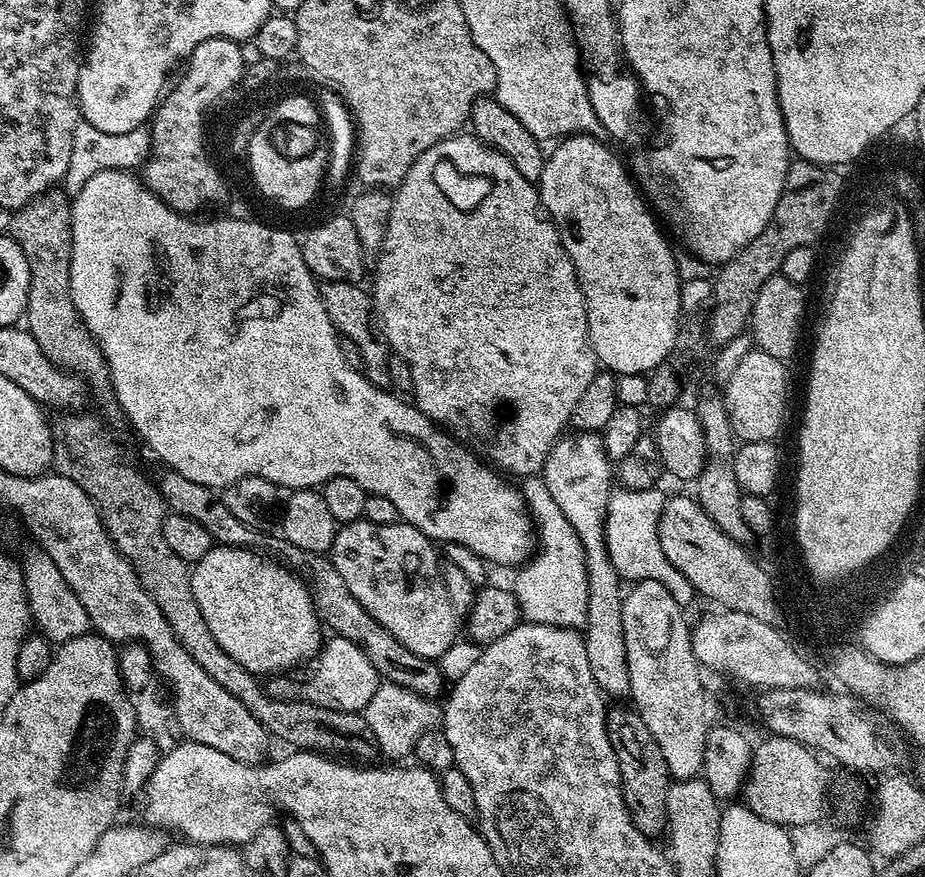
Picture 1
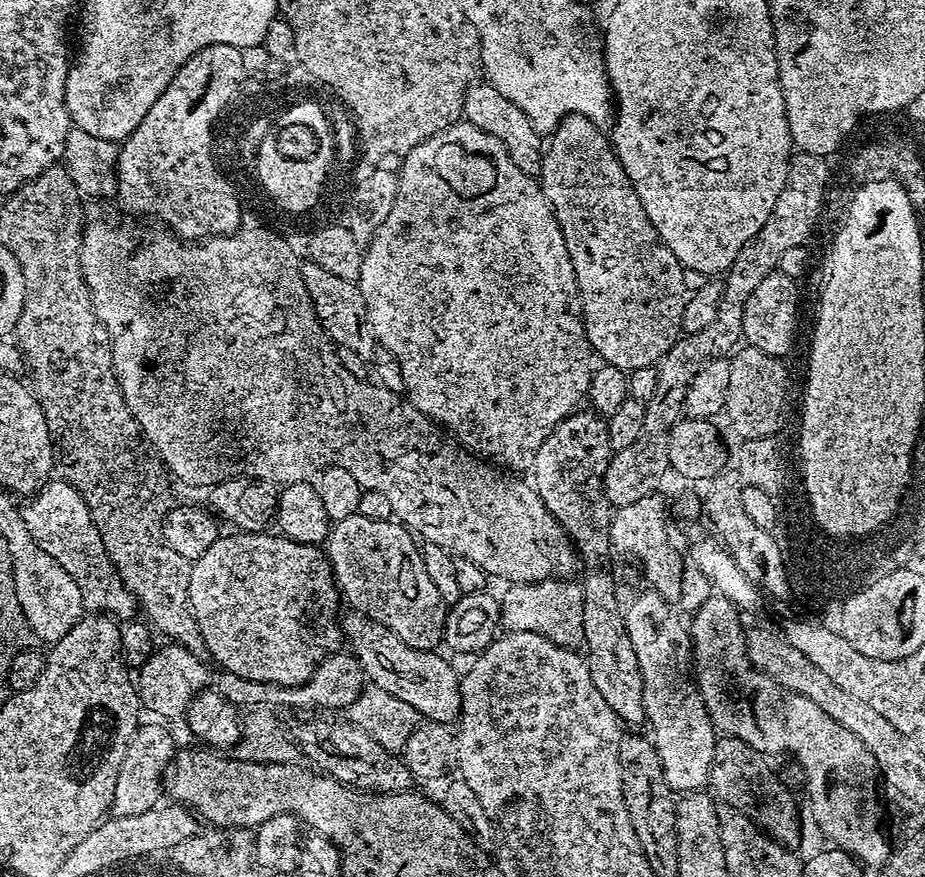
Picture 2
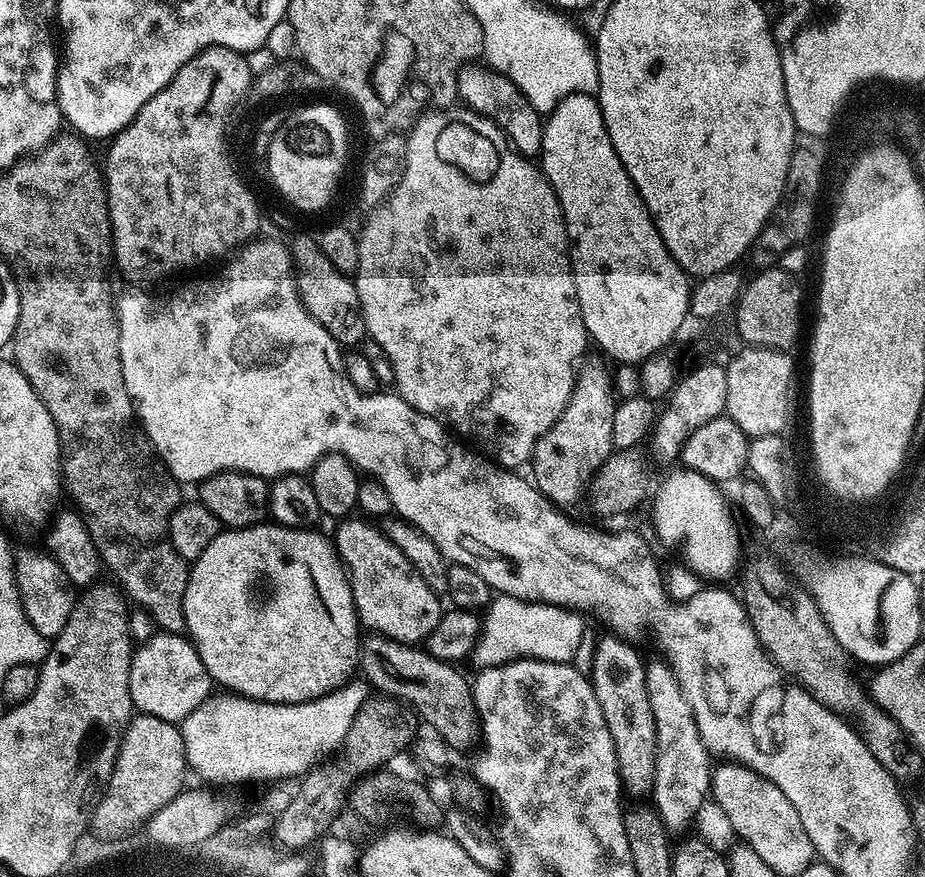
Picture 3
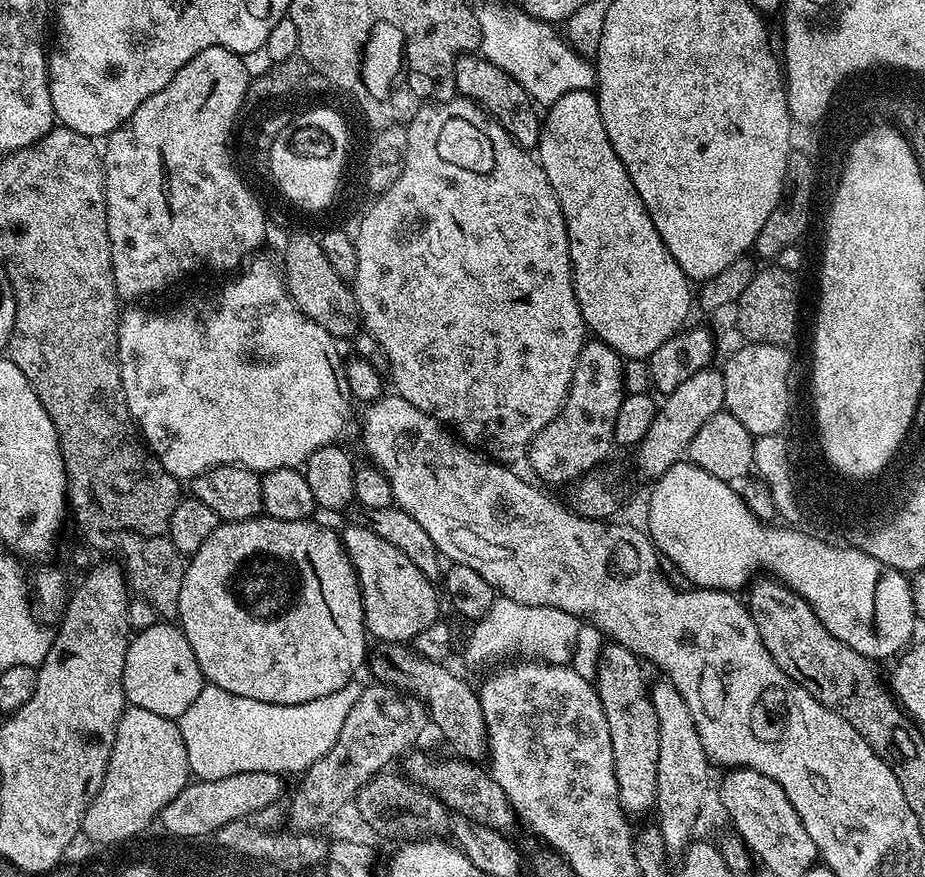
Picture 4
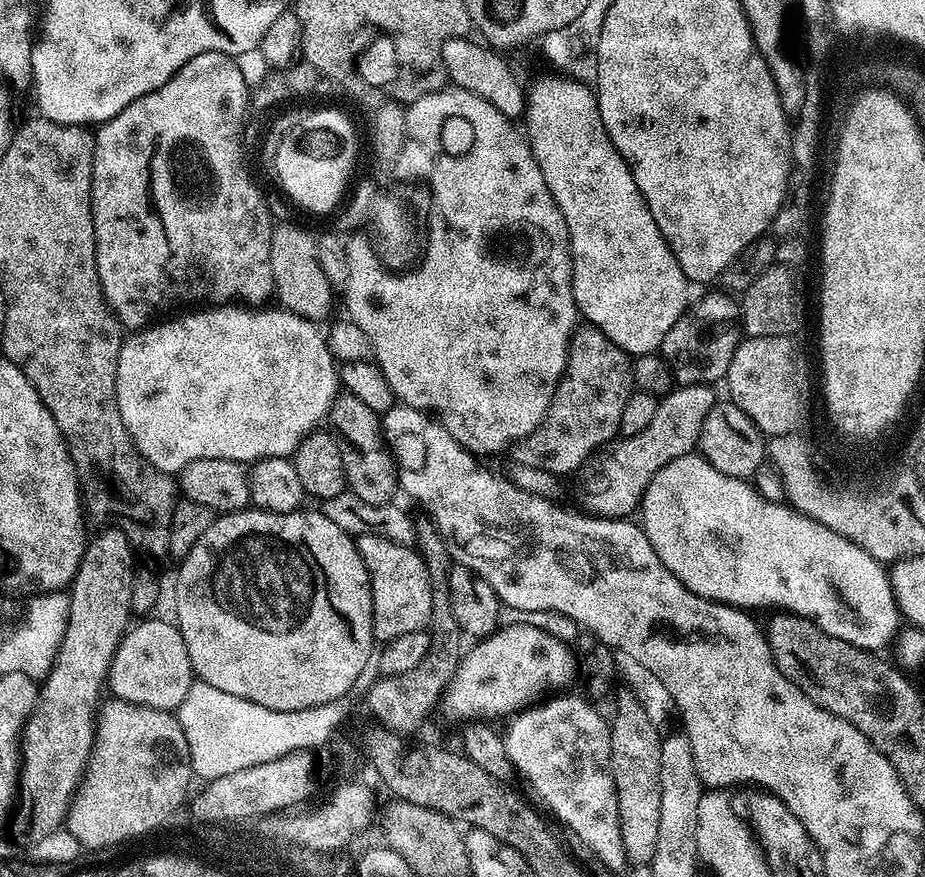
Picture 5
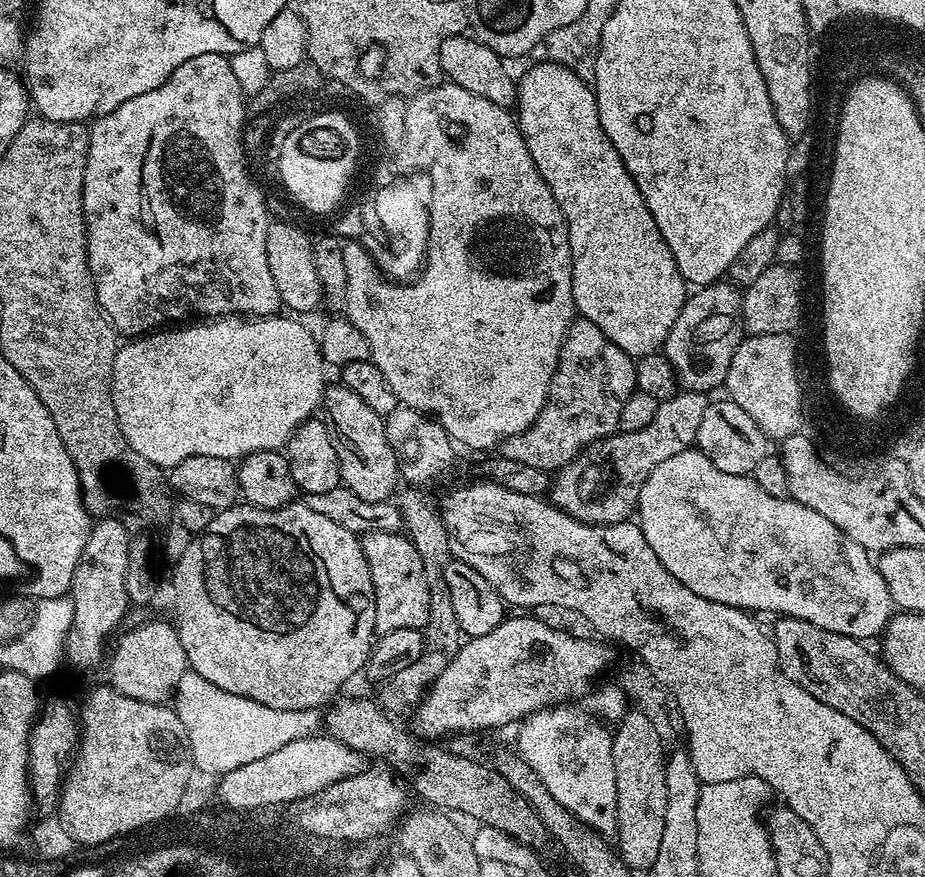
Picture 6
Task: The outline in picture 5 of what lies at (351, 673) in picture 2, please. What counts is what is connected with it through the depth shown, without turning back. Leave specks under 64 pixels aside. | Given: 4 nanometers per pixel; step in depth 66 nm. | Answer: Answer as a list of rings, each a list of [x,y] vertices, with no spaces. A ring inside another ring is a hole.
[[[141,619],[124,633],[108,672],[107,685],[115,699],[172,712],[188,695],[194,673],[179,628],[171,621],[154,619]]]

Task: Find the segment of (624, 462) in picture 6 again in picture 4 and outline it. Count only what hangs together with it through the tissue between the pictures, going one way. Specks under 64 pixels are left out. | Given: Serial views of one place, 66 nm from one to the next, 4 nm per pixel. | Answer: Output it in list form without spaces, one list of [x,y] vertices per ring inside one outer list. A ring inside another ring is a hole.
[[[704,368],[698,374],[689,376],[669,396],[663,397],[662,403],[656,409],[654,426],[646,430],[646,438],[636,445],[634,455],[636,464],[651,478],[659,478],[670,466],[681,463],[687,453],[690,442],[698,430],[714,414],[724,408],[724,374],[723,371]]]

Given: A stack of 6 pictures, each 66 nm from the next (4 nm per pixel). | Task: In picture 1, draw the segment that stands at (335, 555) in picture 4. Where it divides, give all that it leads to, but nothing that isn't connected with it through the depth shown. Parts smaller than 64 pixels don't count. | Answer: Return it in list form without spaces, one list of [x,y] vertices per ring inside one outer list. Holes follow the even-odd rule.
[[[225,544],[214,546],[201,560],[195,561],[191,569],[192,593],[214,634],[218,646],[238,662],[247,672],[257,678],[268,678],[273,674],[284,674],[303,660],[317,655],[322,647],[320,628],[322,621],[316,612],[314,593],[293,569],[277,562],[271,555],[250,548],[231,548]]]

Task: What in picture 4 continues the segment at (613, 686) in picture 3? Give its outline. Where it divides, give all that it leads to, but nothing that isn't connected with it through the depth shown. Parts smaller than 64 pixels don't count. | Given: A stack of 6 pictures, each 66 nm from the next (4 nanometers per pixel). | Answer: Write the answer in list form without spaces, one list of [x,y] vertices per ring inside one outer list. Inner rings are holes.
[[[605,643],[596,664],[596,693],[610,726],[614,750],[614,778],[618,782],[620,807],[633,817],[651,813],[656,807],[658,790],[658,714],[652,705],[649,681],[644,681],[642,661],[626,646]]]

